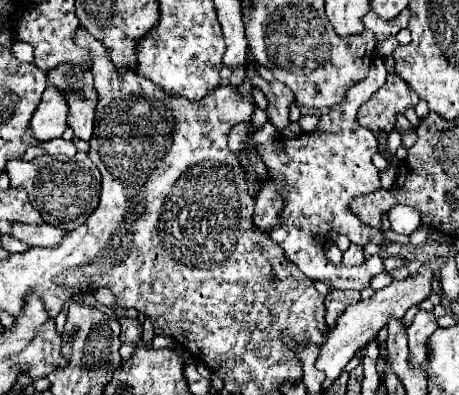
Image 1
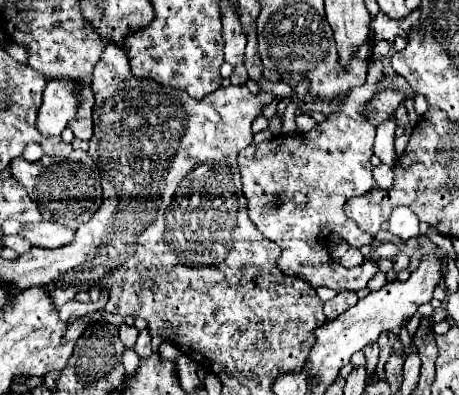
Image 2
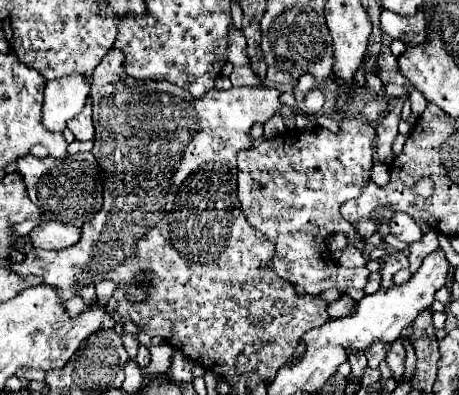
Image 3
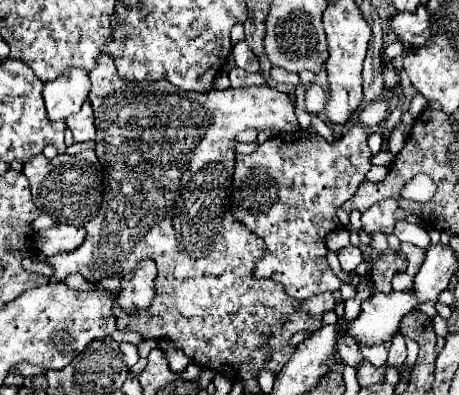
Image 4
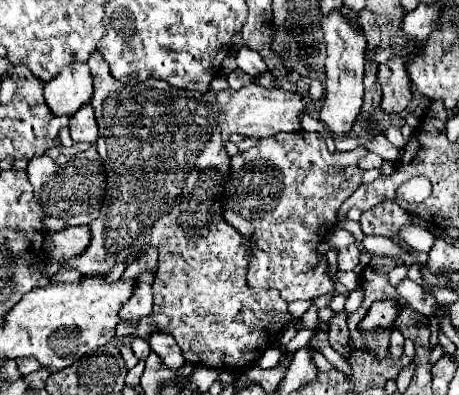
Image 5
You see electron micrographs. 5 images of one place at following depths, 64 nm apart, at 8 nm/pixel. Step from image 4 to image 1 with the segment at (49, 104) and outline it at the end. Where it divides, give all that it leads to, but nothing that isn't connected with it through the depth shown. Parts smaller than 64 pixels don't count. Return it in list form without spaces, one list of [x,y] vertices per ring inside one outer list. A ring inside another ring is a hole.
[[[46,86],[44,94],[42,94],[42,102],[36,108],[32,122],[30,122],[32,134],[36,136],[38,142],[48,142],[48,140],[60,138],[64,134],[64,130],[68,128],[66,116],[68,116],[68,106],[66,106],[62,94],[56,88]]]

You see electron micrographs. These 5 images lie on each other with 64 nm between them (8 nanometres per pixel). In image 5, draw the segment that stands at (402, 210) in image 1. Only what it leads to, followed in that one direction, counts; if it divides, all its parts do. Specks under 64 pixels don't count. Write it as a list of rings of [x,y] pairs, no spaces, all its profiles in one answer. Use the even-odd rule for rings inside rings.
[[[404,224],[398,232],[400,240],[404,240],[408,246],[412,246],[416,252],[428,252],[434,244],[434,236],[424,230],[422,226],[418,224]]]

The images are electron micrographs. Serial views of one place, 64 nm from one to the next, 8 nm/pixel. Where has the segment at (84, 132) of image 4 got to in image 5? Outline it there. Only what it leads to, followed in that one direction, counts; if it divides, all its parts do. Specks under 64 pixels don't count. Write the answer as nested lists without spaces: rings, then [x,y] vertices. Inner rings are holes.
[[[84,104],[76,114],[70,116],[70,134],[74,142],[96,142],[98,126],[90,104]]]

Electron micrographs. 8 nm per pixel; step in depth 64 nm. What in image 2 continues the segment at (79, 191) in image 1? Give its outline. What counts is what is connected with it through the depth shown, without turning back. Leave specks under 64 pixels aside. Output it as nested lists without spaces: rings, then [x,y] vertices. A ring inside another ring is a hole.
[[[74,150],[68,158],[44,156],[44,160],[38,160],[38,162],[26,162],[24,158],[16,158],[10,164],[10,172],[14,180],[28,190],[32,202],[36,202],[44,220],[60,222],[72,230],[88,222],[102,204],[100,172],[88,152]]]

